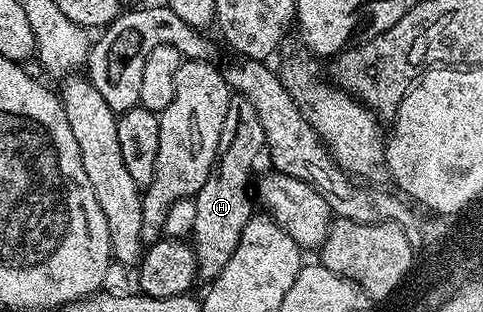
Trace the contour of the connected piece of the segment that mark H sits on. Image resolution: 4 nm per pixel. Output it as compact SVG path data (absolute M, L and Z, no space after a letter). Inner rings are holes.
M239 95L229 96L218 147L220 150L214 167L194 198L196 211L190 244L196 252L197 278L204 283L211 283L222 271L222 267L230 263L230 255L234 255L234 247L238 247L238 239L242 239L242 231L254 215L254 201L250 196L252 168L256 160L262 157L266 146L262 119L258 119L258 111L254 111L254 103L250 103L250 99Z

